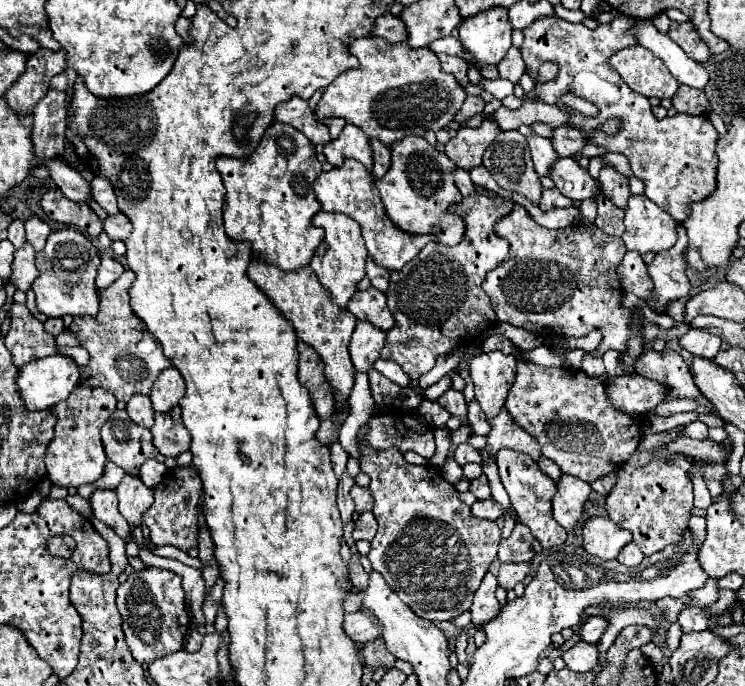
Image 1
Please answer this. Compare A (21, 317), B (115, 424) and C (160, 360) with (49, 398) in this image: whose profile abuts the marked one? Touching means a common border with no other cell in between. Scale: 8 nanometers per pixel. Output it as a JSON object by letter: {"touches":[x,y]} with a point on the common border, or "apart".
{"A":{"touches":[37,358]},"B":"apart","C":{"touches":[80,375]}}

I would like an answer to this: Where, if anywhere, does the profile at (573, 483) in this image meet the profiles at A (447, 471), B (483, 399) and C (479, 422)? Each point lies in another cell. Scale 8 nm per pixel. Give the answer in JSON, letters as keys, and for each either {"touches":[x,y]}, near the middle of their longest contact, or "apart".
{"A":"apart","B":"apart","C":"apart"}

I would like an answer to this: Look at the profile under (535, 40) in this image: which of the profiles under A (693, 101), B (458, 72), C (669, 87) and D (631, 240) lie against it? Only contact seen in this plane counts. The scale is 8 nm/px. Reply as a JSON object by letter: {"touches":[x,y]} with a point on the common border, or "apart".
{"A":{"touches":[690,113]},"B":"apart","C":{"touches":[621,76]},"D":{"touches":[662,207]}}

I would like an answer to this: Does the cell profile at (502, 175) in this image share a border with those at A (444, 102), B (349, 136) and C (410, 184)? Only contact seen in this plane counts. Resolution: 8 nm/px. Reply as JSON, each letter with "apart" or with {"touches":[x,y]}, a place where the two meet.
{"A":"apart","B":"apart","C":"apart"}

